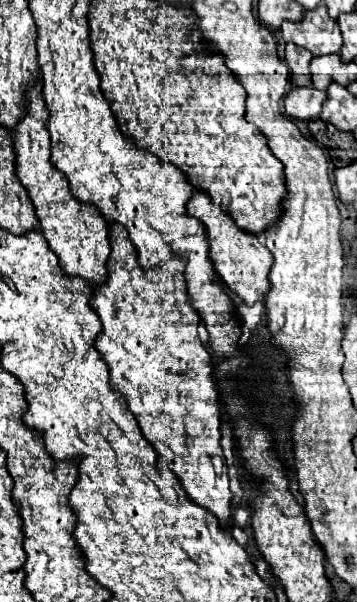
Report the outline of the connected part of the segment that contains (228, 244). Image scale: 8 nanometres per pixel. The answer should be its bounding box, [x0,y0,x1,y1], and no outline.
[189,192,273,306]

